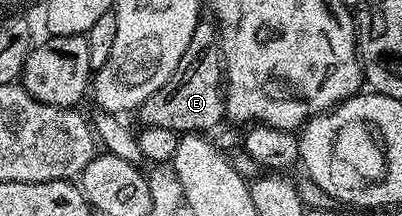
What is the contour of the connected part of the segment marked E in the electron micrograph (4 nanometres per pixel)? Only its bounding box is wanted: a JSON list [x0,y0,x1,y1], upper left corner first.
[139,22,224,135]

